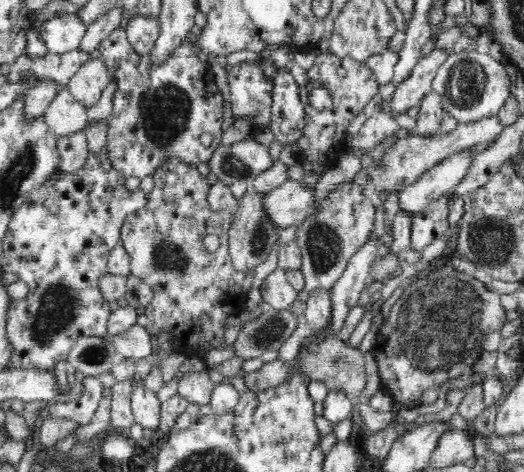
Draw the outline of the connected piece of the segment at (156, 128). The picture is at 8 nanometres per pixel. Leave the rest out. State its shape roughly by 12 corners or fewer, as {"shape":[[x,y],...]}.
{"shape":[[124,28],[91,55],[118,78],[110,160],[126,176],[206,163],[222,93],[188,39],[162,65]]}

